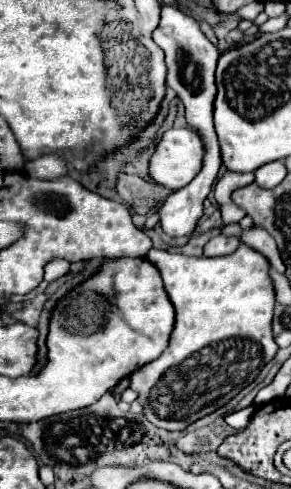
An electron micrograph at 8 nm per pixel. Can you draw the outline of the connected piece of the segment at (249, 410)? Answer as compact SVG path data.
M250 405L250 407L246 407L246 409L240 409L240 411L234 411L234 413L226 415L226 423L228 423L232 429L246 429L250 417L254 415L254 411L256 411L254 405Z

